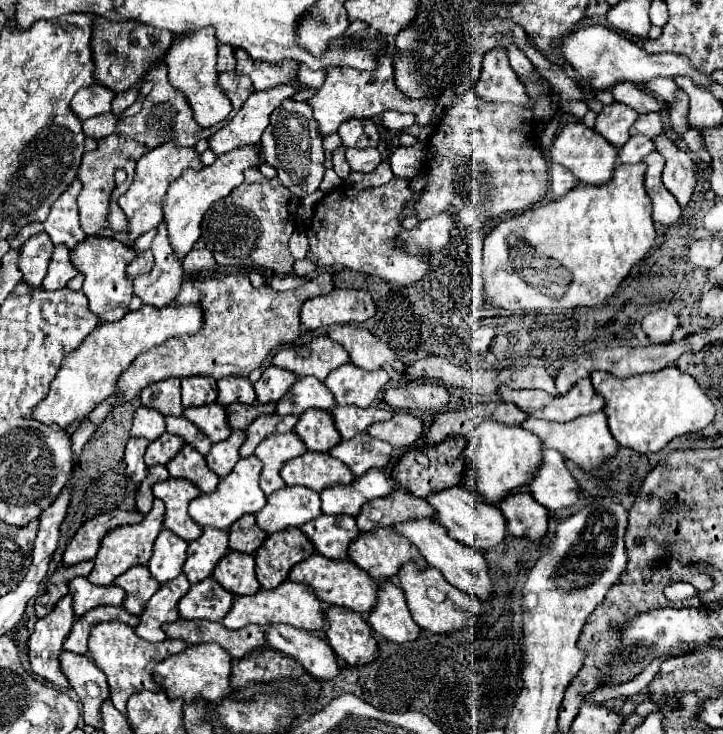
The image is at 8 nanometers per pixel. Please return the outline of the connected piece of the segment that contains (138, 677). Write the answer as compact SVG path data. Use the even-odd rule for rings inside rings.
M121 621L99 623L97 627L93 627L91 637L89 637L89 653L95 661L95 665L99 665L99 669L107 675L109 689L111 689L111 701L123 715L127 715L125 703L133 693L145 691L145 689L147 691L159 691L161 689L153 679L155 663L167 659L169 655L183 651L185 647L187 645L183 641L177 641L177 639L175 641L167 639L161 643L149 643L149 641L137 637L135 631Z

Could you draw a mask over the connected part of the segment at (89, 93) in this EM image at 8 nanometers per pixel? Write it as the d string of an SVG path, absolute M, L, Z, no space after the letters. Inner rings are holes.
M91 85L75 93L75 97L71 99L71 111L75 111L75 115L79 115L81 121L93 115L109 113L113 97L115 93L111 89L101 87L101 85Z

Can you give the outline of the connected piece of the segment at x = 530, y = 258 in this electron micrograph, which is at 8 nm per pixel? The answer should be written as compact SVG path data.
M645 163L619 165L607 185L579 185L557 201L535 205L521 215L499 223L485 237L481 271L483 303L507 309L513 315L537 315L543 311L595 307L605 303L629 275L631 267L643 261L655 243L651 199L647 199L643 177Z

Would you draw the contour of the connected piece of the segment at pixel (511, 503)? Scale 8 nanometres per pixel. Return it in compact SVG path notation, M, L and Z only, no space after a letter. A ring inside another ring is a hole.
M527 489L509 493L499 509L507 519L507 529L513 537L525 537L531 541L539 541L547 535L549 511L539 505Z

